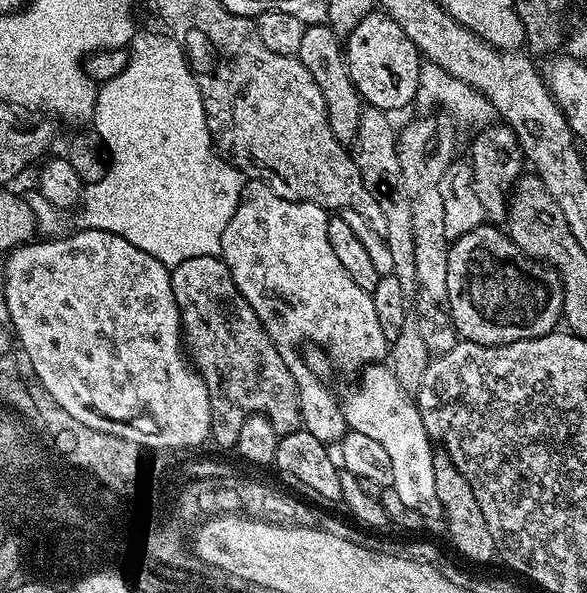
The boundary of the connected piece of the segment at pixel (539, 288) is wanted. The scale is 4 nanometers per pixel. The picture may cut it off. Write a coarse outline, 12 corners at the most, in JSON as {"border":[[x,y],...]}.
{"border":[[484,223],[450,242],[445,305],[462,340],[560,324],[555,269]]}

